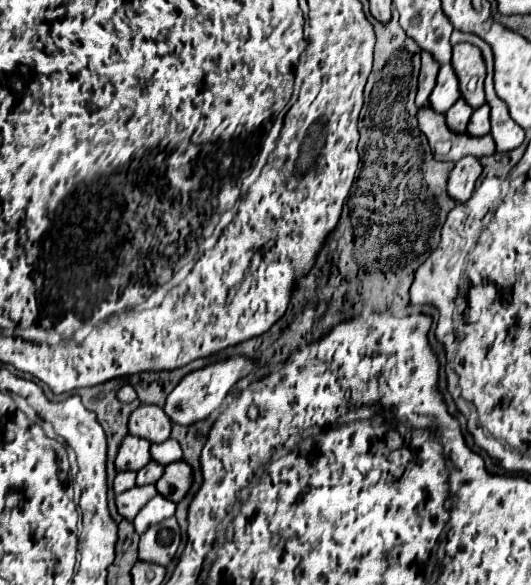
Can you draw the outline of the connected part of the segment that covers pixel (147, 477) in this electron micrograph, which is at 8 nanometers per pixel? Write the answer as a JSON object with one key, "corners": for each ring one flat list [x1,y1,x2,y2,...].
{"corners":[[152,460,150,464,146,464,146,466,138,472,136,484,138,484,138,486,144,486,144,484,154,484,156,480,160,480,160,476,162,476,162,474,164,474,164,466]]}

